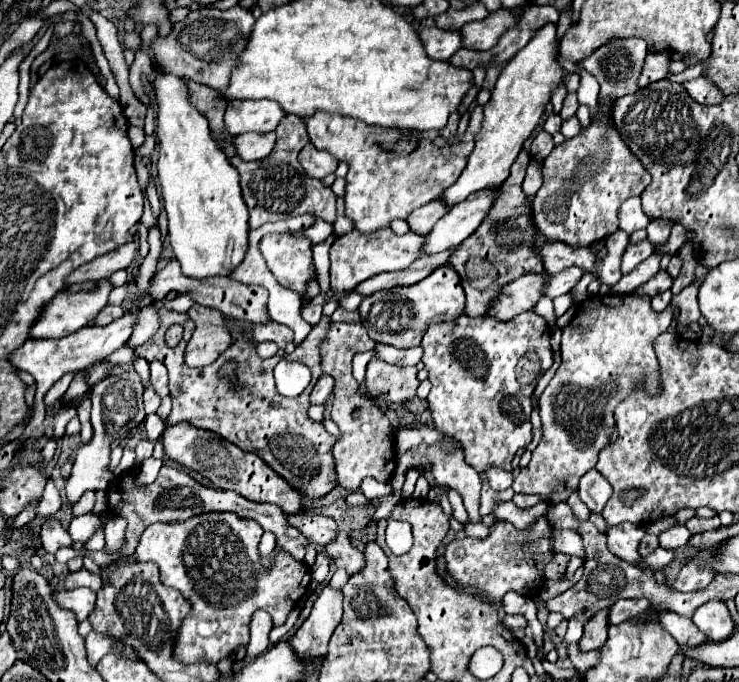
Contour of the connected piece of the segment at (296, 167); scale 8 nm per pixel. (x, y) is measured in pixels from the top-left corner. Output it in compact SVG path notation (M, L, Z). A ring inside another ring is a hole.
M286 115L276 127L276 145L272 153L260 161L242 161L240 157L232 157L230 163L240 171L240 185L244 201L250 209L250 229L258 229L262 223L288 219L290 215L314 213L320 219L334 223L336 219L336 195L322 181L306 175L302 165L298 163L298 153L302 147L310 143L306 133L306 123L300 117Z

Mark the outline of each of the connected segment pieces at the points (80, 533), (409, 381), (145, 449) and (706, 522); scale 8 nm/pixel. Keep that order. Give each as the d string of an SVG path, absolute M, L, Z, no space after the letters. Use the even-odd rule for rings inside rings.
M106 511L102 513L90 513L90 515L82 515L82 517L74 517L70 527L68 527L68 533L72 537L72 541L80 541L80 543L86 543L100 527L102 527L102 519L104 519Z
M374 357L366 367L366 391L372 397L384 397L390 403L408 405L420 385L416 373L416 367L398 367Z
M142 439L138 445L136 445L136 459L138 461L144 461L144 459L148 459L150 455L152 455L152 449L154 449L154 443L152 441L148 441L148 439Z
M692 517L686 527L690 533L704 533L704 531L710 531L710 529L718 529L722 523L718 517L712 517L712 519L700 519L700 517Z

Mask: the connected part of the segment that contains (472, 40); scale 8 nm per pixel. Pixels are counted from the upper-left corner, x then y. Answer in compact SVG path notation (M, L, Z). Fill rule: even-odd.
M500 9L498 13L492 13L488 19L482 21L470 21L460 29L462 47L474 51L486 51L496 45L496 41L506 29L514 25L518 25L518 19L512 15L510 9Z

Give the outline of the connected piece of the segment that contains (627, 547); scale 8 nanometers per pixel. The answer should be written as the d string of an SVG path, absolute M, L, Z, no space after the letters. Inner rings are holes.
M616 525L616 527L606 527L606 537L608 537L608 549L624 559L630 561L632 565L638 565L640 553L638 553L638 543L646 531L638 525Z

